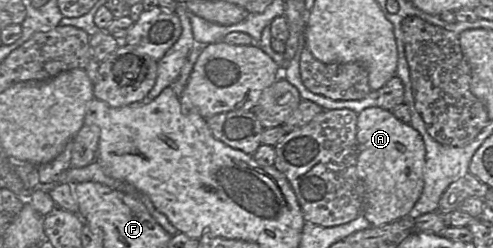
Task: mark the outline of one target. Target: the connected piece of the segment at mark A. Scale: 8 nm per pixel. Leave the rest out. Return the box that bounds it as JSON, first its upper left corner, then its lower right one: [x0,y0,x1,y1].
[356,107,425,227]

